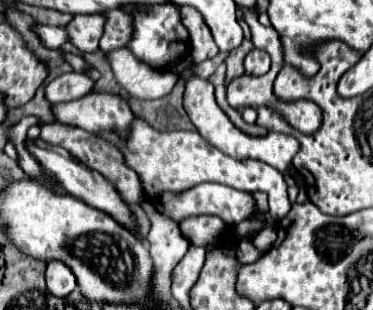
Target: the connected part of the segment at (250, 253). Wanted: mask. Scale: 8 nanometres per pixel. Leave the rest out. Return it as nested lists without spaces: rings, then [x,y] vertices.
[[[242,240],[237,245],[236,258],[240,264],[250,264],[256,262],[262,252],[258,251],[250,240]]]

